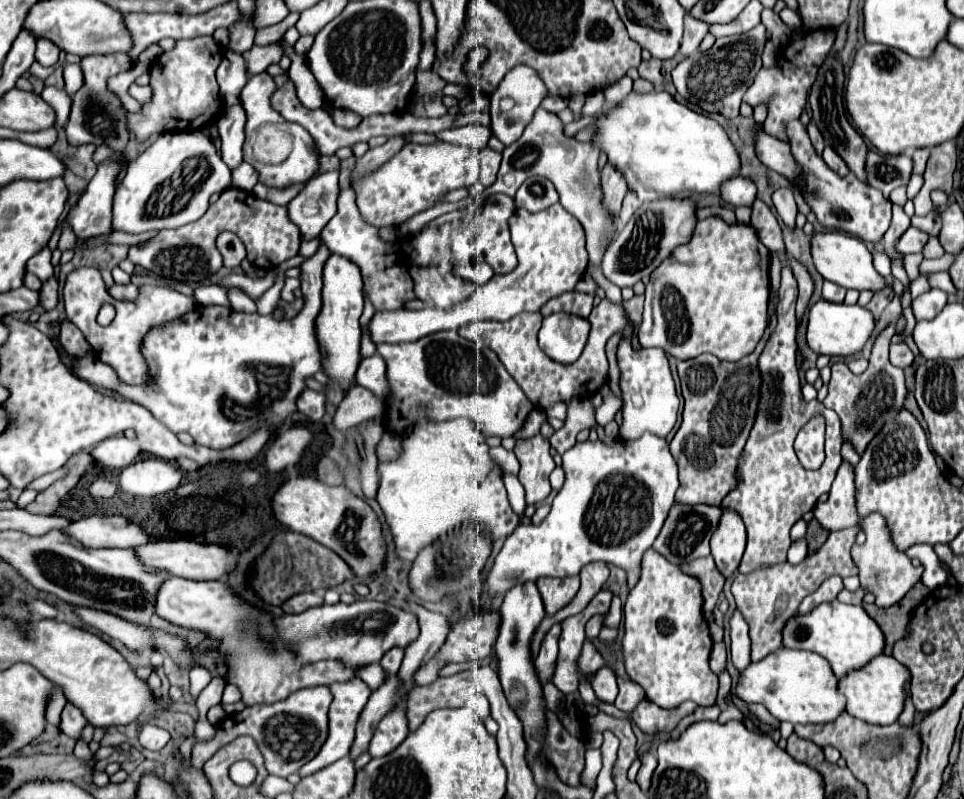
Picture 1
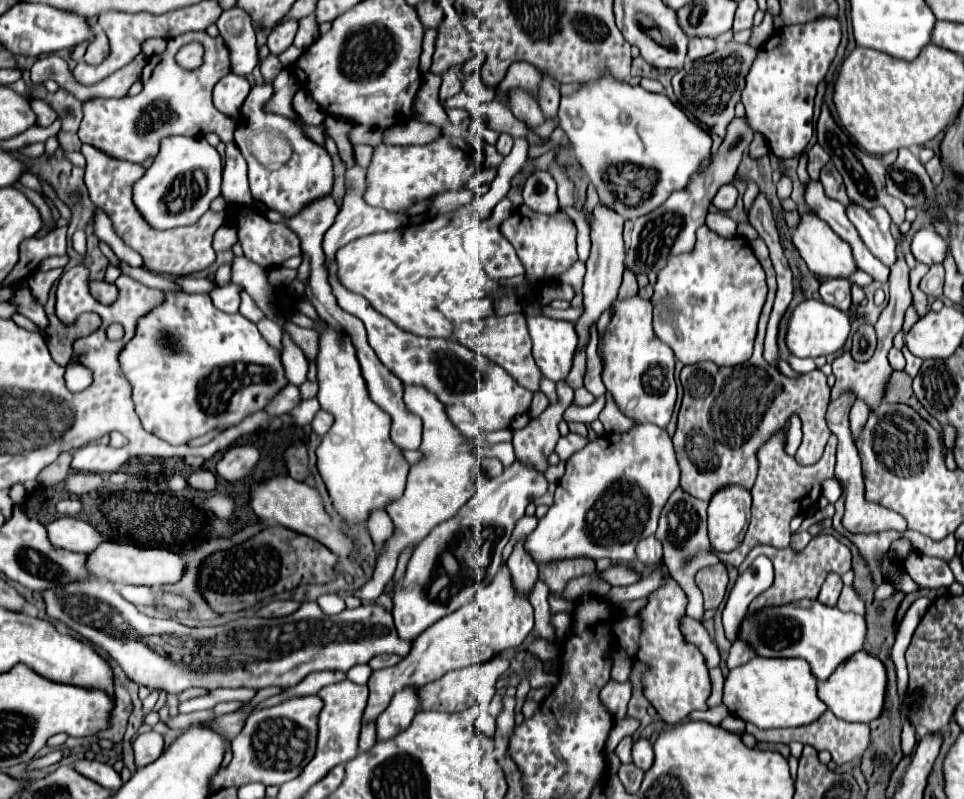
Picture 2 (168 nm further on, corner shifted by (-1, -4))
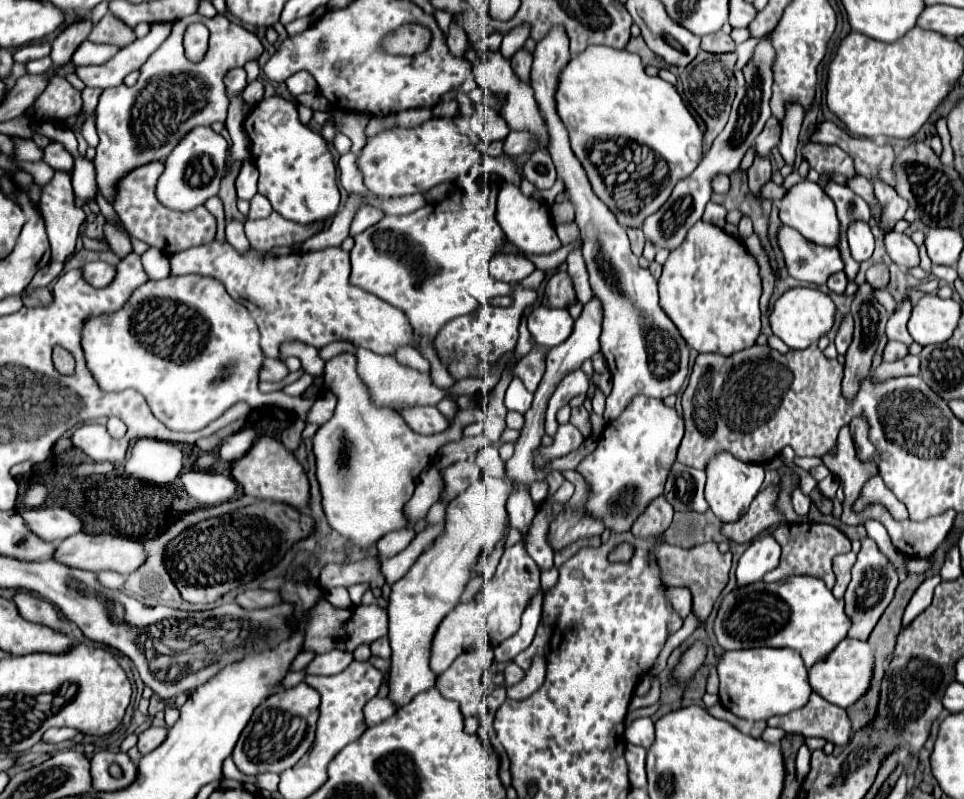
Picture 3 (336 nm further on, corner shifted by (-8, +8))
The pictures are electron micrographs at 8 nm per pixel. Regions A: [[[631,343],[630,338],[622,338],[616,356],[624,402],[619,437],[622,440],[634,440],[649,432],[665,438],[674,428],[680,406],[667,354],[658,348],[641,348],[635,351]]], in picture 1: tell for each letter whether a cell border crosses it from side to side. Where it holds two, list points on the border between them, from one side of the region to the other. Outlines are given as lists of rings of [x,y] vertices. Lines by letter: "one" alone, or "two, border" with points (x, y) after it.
A: one

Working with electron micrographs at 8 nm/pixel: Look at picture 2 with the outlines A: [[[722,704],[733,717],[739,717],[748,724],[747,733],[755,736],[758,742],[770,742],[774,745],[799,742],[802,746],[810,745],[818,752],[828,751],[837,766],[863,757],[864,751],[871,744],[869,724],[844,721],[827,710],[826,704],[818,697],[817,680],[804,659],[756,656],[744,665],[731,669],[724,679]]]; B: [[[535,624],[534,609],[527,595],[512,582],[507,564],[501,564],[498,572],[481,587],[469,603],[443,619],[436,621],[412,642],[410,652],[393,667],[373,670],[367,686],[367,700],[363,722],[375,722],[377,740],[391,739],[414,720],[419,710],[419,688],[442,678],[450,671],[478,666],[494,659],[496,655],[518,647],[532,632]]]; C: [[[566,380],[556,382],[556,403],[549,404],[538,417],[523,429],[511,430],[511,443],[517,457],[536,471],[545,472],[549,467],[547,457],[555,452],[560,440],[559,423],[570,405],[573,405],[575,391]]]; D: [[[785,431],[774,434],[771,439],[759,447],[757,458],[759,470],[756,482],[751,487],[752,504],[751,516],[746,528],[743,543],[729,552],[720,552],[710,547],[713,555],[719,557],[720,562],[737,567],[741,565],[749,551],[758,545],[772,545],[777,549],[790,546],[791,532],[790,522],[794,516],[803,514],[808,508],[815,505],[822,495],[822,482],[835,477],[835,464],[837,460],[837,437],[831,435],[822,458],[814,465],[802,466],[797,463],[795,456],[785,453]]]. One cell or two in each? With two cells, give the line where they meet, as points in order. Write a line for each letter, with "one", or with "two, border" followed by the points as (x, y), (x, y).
A: two, border (826, 710), (815, 720), (802, 726), (762, 729), (752, 724), (748, 725)
B: two, border (419, 687), (408, 685), (398, 690), (375, 721)
C: one
D: one

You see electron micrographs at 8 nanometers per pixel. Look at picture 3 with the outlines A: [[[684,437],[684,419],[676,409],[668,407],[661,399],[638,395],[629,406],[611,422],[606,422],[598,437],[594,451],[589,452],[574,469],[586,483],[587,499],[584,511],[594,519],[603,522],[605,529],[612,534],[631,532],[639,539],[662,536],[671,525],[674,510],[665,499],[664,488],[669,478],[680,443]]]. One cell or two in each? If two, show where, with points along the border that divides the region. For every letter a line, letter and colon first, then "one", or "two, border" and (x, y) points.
A: two, border (663, 496), (657, 497), (647, 507), (632, 525), (631, 531)

